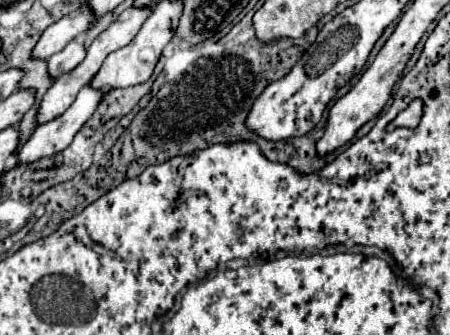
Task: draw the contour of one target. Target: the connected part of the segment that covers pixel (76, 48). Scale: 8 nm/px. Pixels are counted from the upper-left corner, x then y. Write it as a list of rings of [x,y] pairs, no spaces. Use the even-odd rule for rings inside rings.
[[[81,38],[71,40],[61,52],[53,54],[47,60],[47,72],[53,80],[57,80],[59,76],[69,74],[73,68],[77,68],[83,62],[83,58],[85,58],[85,48],[83,48]]]

